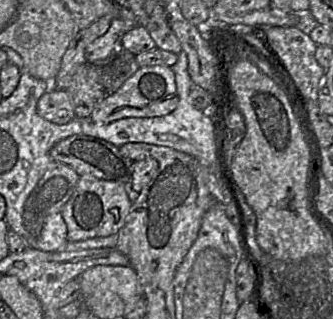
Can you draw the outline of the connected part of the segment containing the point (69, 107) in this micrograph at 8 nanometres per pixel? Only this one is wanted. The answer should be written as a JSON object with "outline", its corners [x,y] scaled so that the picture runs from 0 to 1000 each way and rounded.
{"outline":[[[159,273],[114,313],[111,354],[174,392],[195,392],[228,367],[210,295],[195,279]]]}

